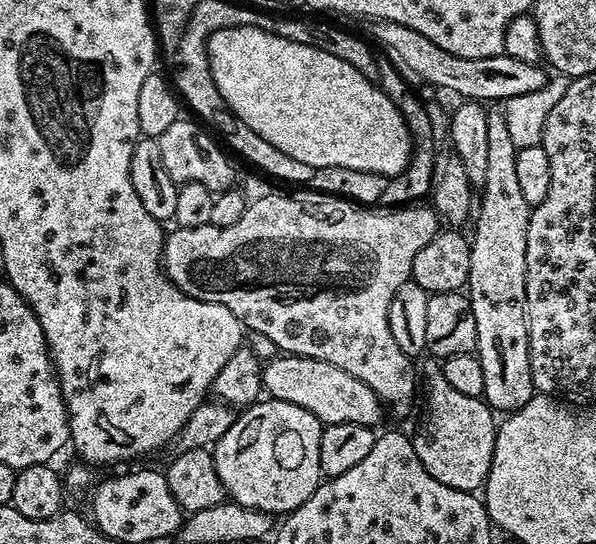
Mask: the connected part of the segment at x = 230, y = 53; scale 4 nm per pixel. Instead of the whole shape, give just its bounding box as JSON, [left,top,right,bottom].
[207,26,412,178]

